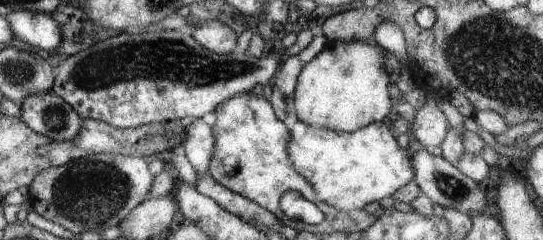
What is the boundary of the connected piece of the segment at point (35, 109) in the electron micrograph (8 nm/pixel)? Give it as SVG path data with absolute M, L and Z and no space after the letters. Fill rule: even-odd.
M52 92L38 93L20 104L20 119L41 135L56 141L70 140L82 128L83 119L71 105Z

